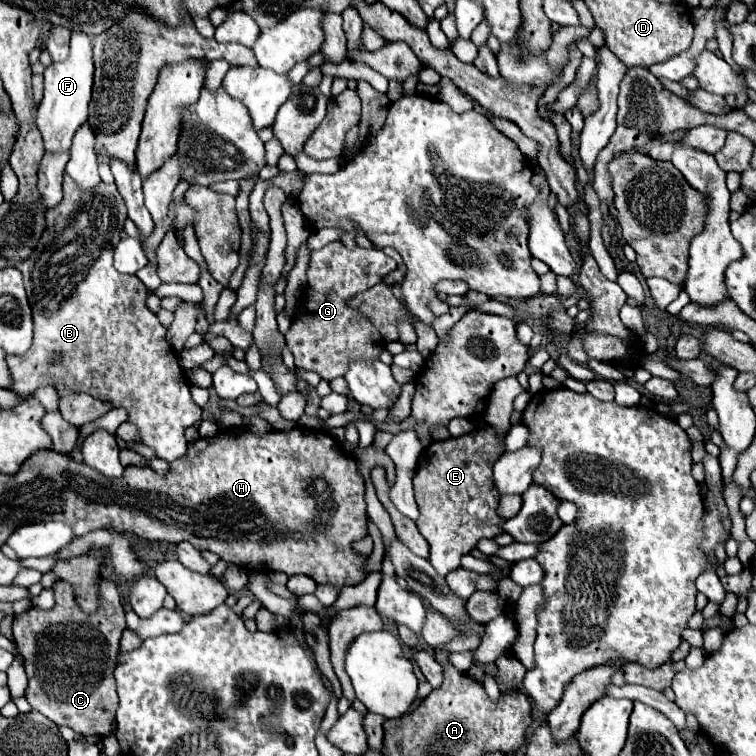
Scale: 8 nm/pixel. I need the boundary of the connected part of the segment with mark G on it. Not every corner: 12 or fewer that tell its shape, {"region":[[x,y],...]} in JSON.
{"region":[[331,242],[311,252],[307,298],[285,334],[323,380],[385,340],[349,300],[397,262]]}

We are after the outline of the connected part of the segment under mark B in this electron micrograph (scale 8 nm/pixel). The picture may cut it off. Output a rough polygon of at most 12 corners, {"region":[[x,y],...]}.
{"region":[[115,184],[63,200],[17,264],[35,336],[11,390],[125,408],[171,462],[203,410],[113,268]]}

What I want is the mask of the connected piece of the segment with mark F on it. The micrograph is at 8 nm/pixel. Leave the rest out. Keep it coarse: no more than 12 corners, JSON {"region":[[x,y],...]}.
{"region":[[71,34],[71,52],[45,68],[37,128],[45,150],[71,146],[87,122],[93,44]]}

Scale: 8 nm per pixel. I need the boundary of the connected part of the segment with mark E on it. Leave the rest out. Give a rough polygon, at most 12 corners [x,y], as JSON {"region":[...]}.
{"region":[[489,424],[421,452],[417,528],[439,576],[503,534]]}

